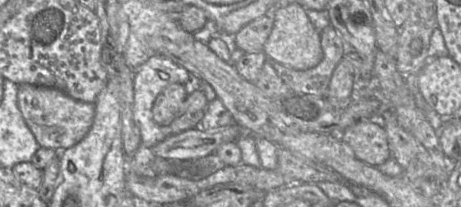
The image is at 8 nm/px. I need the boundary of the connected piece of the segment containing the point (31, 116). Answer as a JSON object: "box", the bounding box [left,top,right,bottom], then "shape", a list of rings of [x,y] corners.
{"box":[17,84,94,152],"shape":[[[21,84],[18,86],[17,102],[40,147],[57,152],[79,143],[87,135],[94,121],[94,103],[75,100],[57,88]]]}

